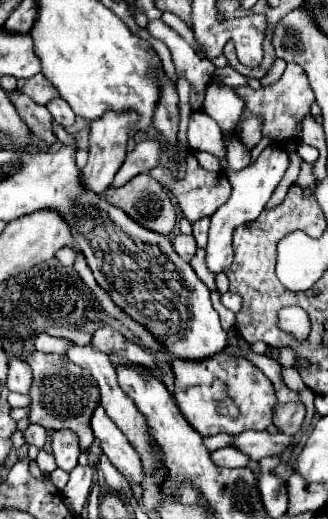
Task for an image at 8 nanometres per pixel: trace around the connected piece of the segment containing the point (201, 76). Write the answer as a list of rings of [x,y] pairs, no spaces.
[[[161,19],[149,21],[147,31],[171,49],[177,79],[187,79],[193,85],[191,89],[201,95],[207,89],[207,85],[213,81],[215,65],[209,59],[197,55],[193,51],[193,47],[177,31],[173,31],[169,25],[165,25]]]

